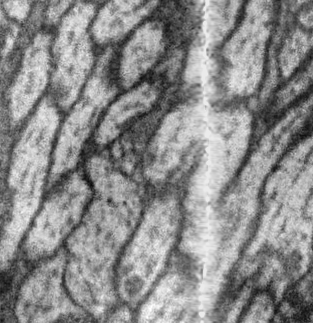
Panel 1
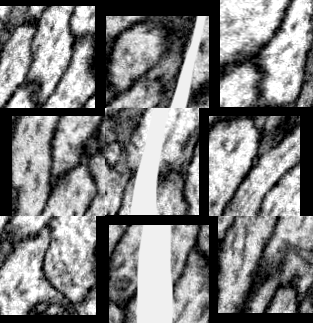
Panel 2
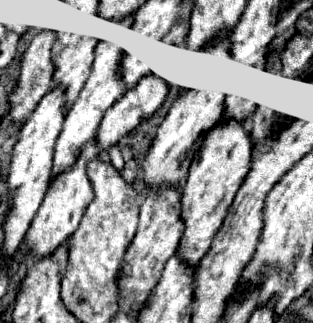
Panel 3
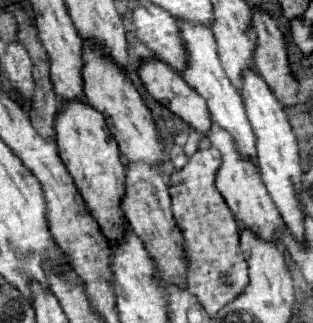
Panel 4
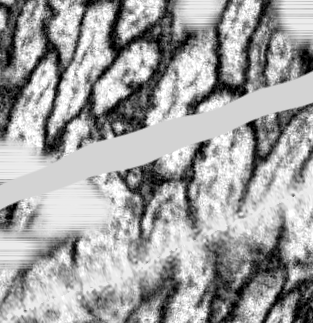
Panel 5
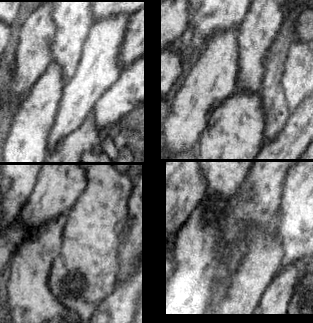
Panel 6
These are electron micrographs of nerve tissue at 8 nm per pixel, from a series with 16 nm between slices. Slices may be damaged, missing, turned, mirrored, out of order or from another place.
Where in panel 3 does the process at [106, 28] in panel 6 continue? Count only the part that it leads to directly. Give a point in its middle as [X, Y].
[104, 86]

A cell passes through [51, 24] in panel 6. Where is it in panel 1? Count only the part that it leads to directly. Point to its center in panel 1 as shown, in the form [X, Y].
[30, 82]

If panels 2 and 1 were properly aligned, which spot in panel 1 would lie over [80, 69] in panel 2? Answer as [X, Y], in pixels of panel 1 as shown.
[103, 73]

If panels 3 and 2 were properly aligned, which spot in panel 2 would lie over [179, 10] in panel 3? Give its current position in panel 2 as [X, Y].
[172, 42]

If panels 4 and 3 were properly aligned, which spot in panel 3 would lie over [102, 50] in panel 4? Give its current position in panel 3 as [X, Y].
[214, 34]

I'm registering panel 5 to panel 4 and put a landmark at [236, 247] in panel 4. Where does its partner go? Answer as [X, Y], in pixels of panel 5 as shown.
[76, 271]

